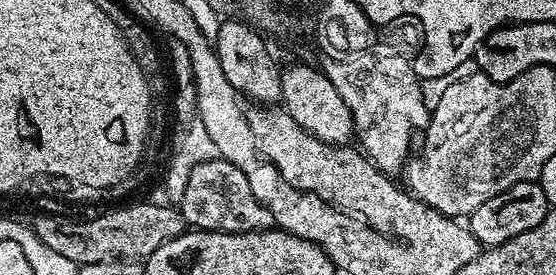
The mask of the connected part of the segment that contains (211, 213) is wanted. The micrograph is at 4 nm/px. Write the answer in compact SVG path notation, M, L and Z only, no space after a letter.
M216 157L208 163L198 163L185 181L183 196L177 200L177 210L183 214L183 222L188 228L200 231L262 231L275 227L275 218L253 193L249 177L237 169L228 159Z

